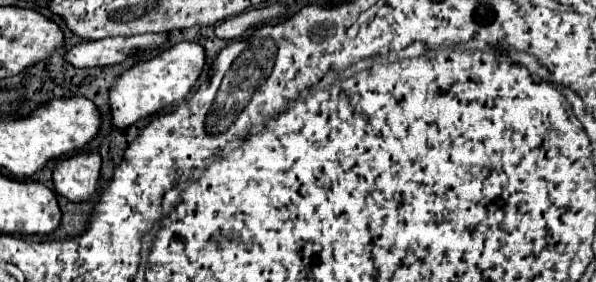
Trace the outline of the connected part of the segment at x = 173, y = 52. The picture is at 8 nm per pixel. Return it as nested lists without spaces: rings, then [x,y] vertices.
[[[178,42],[150,60],[138,62],[126,72],[120,74],[108,88],[108,108],[112,116],[112,126],[126,128],[142,118],[152,116],[154,112],[182,100],[192,90],[194,82],[198,80],[204,68],[204,50],[192,42]]]

